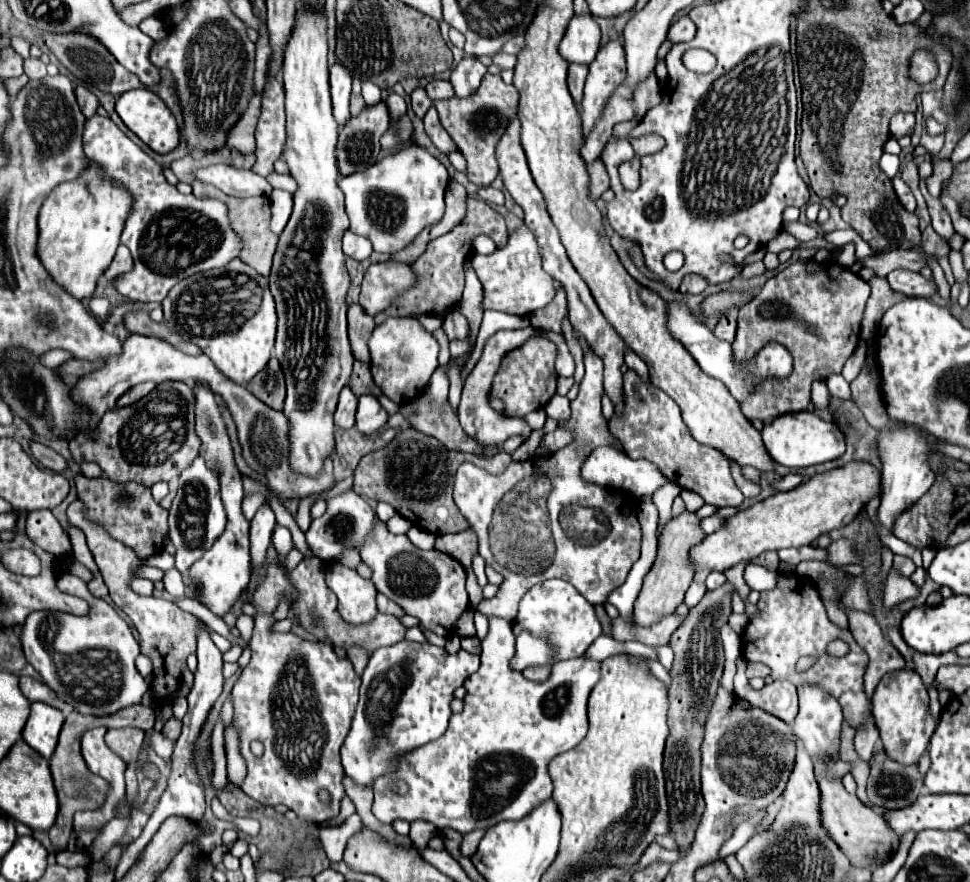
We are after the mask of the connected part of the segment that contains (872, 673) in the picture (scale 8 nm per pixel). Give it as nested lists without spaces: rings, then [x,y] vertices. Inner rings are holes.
[[[845,609],[845,613],[849,615],[849,629],[855,635],[855,641],[869,655],[869,667],[865,671],[865,693],[867,697],[871,697],[879,679],[889,671],[903,669],[905,659],[891,645],[891,641],[885,639],[875,617],[859,611],[849,611],[849,609]]]

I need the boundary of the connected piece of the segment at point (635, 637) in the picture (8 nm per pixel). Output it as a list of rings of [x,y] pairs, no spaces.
[[[671,613],[671,615],[665,615],[665,621],[661,621],[661,623],[657,621],[655,625],[649,625],[649,627],[639,627],[639,625],[627,627],[621,617],[615,617],[615,619],[611,619],[611,627],[613,627],[611,635],[617,641],[639,641],[649,647],[661,647],[661,645],[669,643],[669,637],[685,619],[687,619],[687,615]]]

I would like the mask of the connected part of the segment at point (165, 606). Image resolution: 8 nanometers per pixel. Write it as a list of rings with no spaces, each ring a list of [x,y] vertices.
[[[73,501],[67,509],[67,517],[69,523],[75,527],[81,527],[85,537],[87,537],[87,545],[93,553],[93,559],[105,579],[105,585],[109,587],[109,595],[113,599],[113,603],[123,609],[123,613],[133,621],[135,629],[139,631],[139,649],[141,655],[149,657],[153,663],[153,681],[151,681],[151,693],[157,699],[157,703],[167,703],[171,701],[173,693],[179,689],[181,683],[181,673],[185,667],[185,659],[195,653],[197,649],[197,635],[199,629],[197,625],[199,619],[191,613],[181,611],[175,603],[159,599],[159,597],[145,597],[139,593],[133,593],[129,589],[129,579],[133,579],[133,569],[141,565],[141,559],[125,545],[121,545],[119,541],[113,541],[109,537],[109,533],[105,533],[105,529],[101,529],[101,525],[89,525],[89,521],[85,521],[85,513],[81,513],[81,503]]]

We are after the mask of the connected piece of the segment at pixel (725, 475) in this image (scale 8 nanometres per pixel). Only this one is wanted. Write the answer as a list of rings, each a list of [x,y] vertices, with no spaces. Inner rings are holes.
[[[631,369],[623,375],[623,389],[625,389],[625,413],[623,417],[613,417],[609,427],[615,437],[621,441],[625,453],[633,459],[647,459],[659,465],[659,469],[669,477],[671,483],[679,485],[681,489],[691,489],[699,493],[705,503],[713,503],[719,507],[739,507],[743,503],[743,493],[735,485],[731,477],[731,463],[723,453],[713,447],[705,447],[697,443],[687,425],[683,423],[681,415],[677,415],[677,403],[657,389],[655,385],[643,383],[637,379],[637,373]]]

